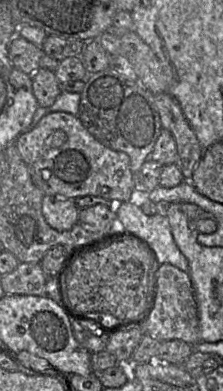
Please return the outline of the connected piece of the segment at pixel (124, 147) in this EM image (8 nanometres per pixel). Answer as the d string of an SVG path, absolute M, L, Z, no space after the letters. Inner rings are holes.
M105 69L88 74L84 89L80 93L78 118L84 127L103 145L115 151L125 152L130 157L131 170L136 173L152 153L163 129L154 94L138 80L128 79L115 70Z

